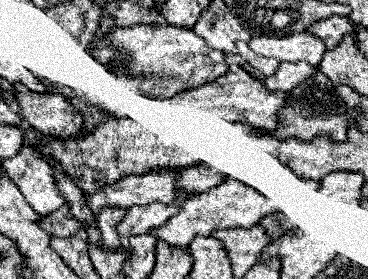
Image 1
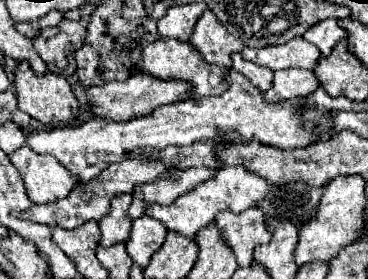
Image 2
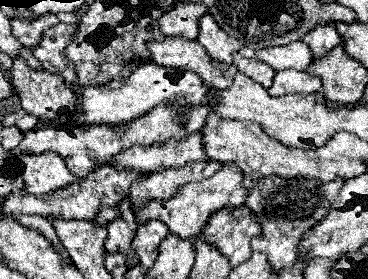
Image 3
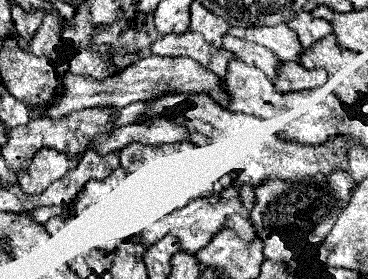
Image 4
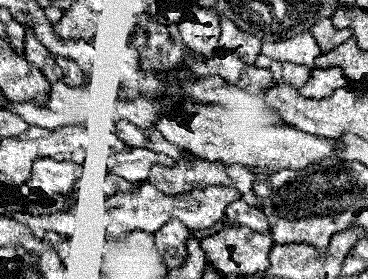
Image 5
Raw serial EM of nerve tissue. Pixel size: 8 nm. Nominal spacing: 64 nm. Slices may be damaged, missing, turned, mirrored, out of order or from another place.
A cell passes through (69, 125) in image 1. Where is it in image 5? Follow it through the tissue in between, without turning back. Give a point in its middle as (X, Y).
(17, 79)

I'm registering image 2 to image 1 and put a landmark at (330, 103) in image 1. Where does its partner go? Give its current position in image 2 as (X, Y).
(326, 113)

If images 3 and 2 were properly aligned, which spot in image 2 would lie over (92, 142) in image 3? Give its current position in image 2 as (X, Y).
(92, 143)

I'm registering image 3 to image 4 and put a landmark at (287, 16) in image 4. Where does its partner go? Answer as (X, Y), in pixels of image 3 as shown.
(297, 33)

